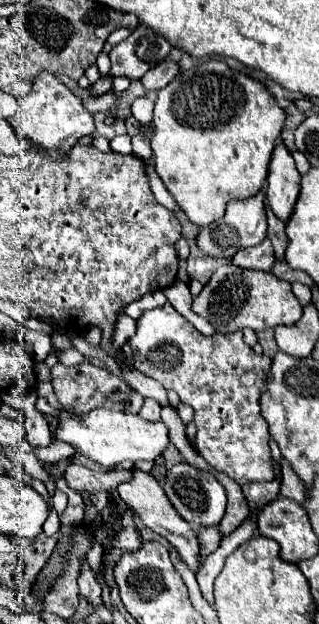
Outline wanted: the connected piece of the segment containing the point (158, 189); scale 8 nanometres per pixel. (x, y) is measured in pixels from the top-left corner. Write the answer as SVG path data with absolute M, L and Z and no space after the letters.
M147 159L145 161L147 163L147 173L149 173L149 183L151 183L151 191L153 191L153 195L155 195L155 199L163 205L163 207L167 207L169 211L181 211L179 209L179 205L177 205L177 201L175 201L175 197L167 191L167 187L163 185L163 181L161 181L161 177L159 175L155 175L153 173L153 167L151 165L155 165L155 161L153 159Z

